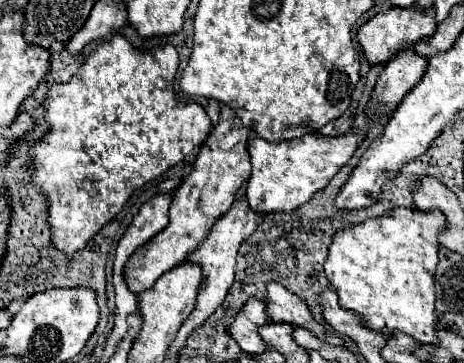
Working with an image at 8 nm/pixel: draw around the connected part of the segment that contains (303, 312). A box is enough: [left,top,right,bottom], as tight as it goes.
[267,283,343,345]

